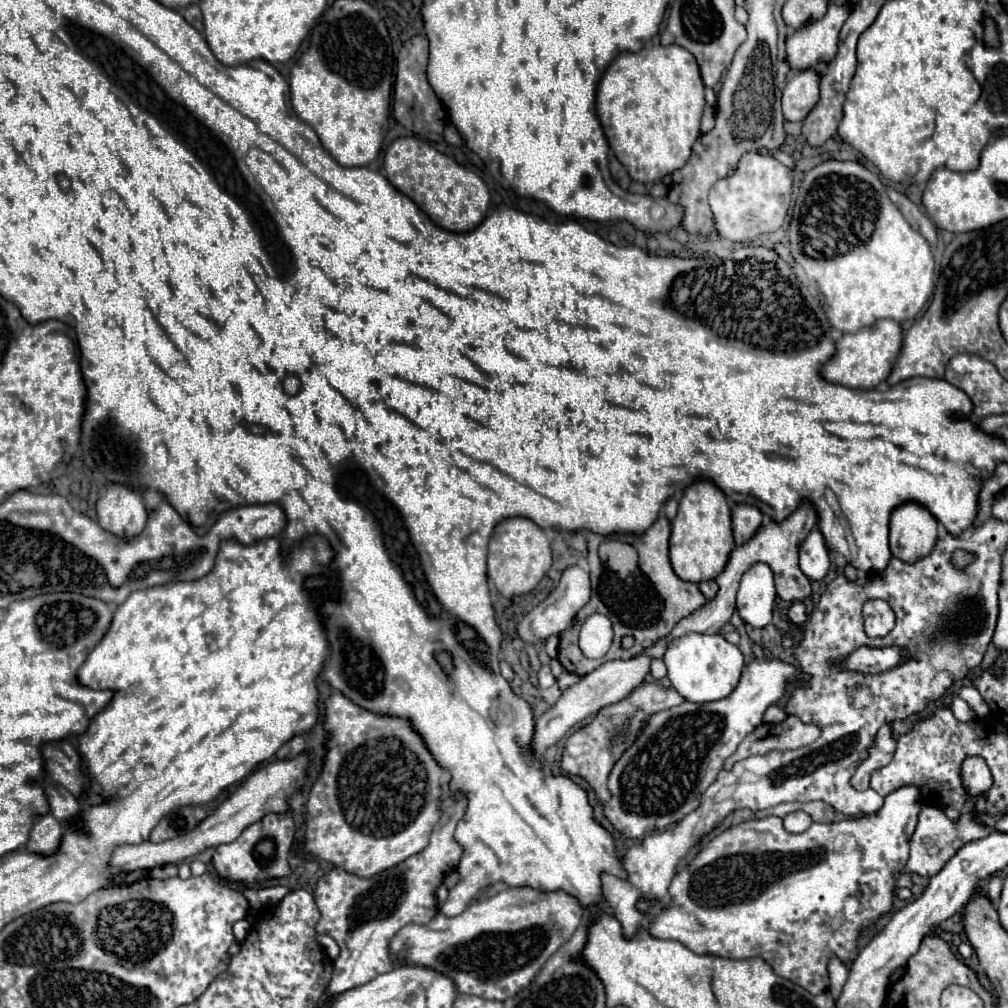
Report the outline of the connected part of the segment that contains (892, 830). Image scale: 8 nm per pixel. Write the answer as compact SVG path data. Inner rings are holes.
M900 787L898 791L890 793L884 801L884 807L874 813L874 815L866 815L860 819L844 819L838 823L812 823L810 829L806 829L800 835L788 833L782 827L782 819L780 817L766 817L766 819L754 819L754 821L746 821L740 825L734 825L730 829L726 829L724 833L720 833L718 837L714 837L696 857L690 865L686 865L682 871L676 873L676 877L670 883L670 901L662 907L660 913L656 913L650 921L648 921L648 933L656 939L674 939L684 943L688 949L692 949L698 955L718 955L718 957L728 957L728 959L750 959L750 957L762 957L768 965L772 965L774 973L804 987L808 993L818 995L822 991L828 989L828 959L832 955L838 955L840 959L844 959L846 963L850 959L856 957L858 949L856 949L856 939L860 935L862 927L870 927L876 923L876 919L882 913L888 913L892 907L892 897L894 897L894 873L898 873L906 861L908 861L908 841L916 829L916 821L918 821L918 811L920 811L920 791L916 787ZM864 891L872 891L868 895L868 901ZM838 933L838 943L840 945L832 945L830 941L836 939Z

